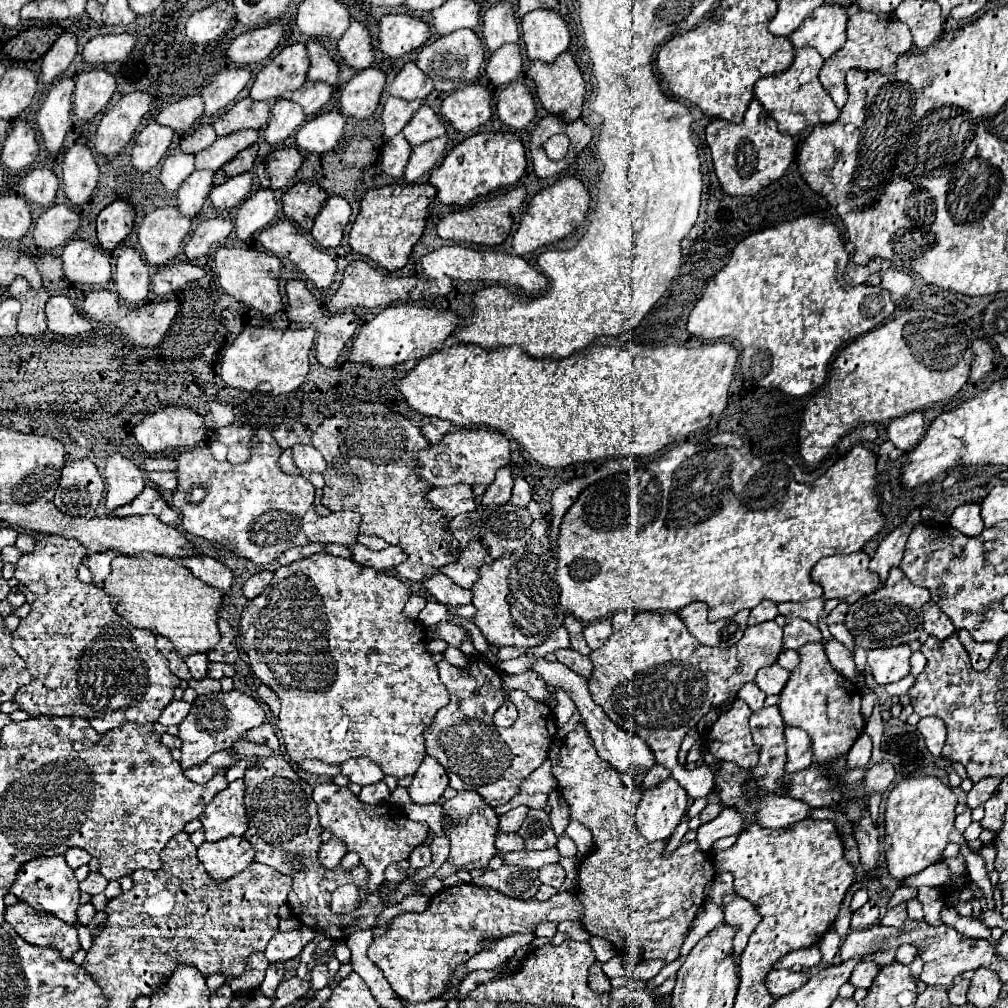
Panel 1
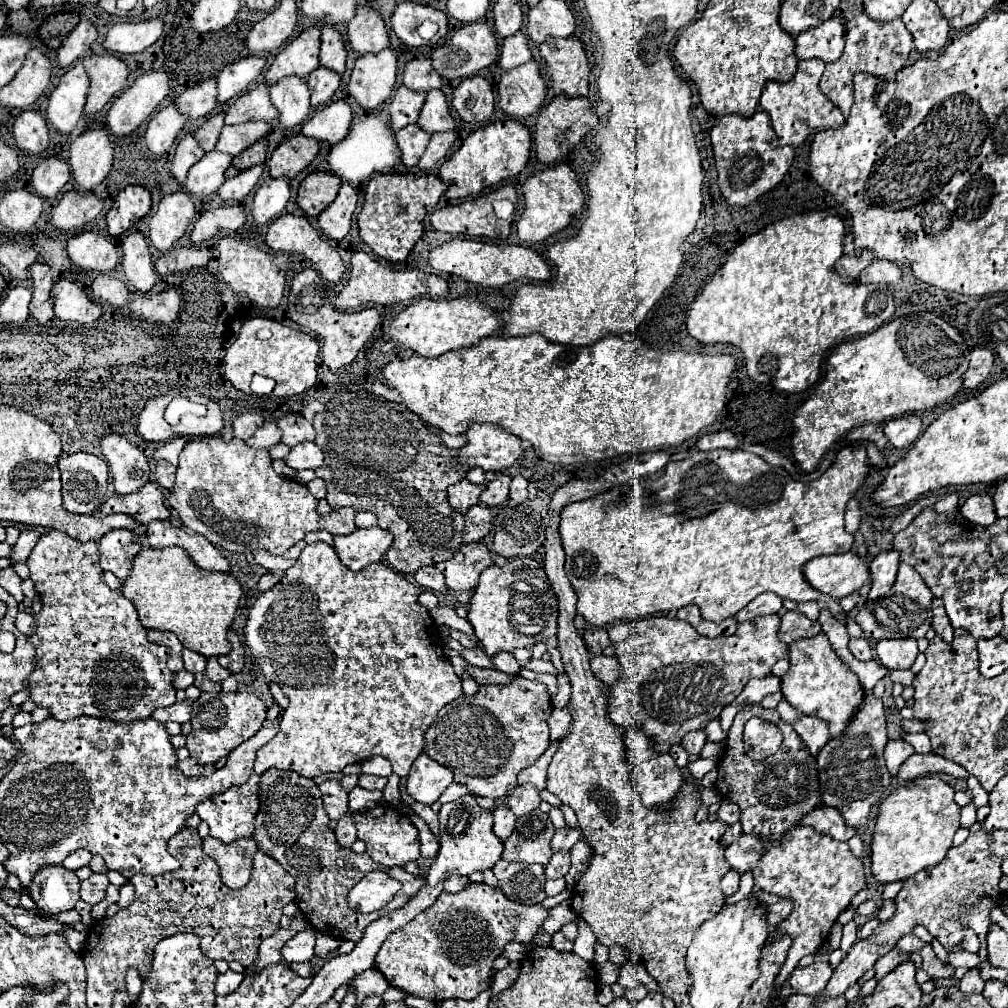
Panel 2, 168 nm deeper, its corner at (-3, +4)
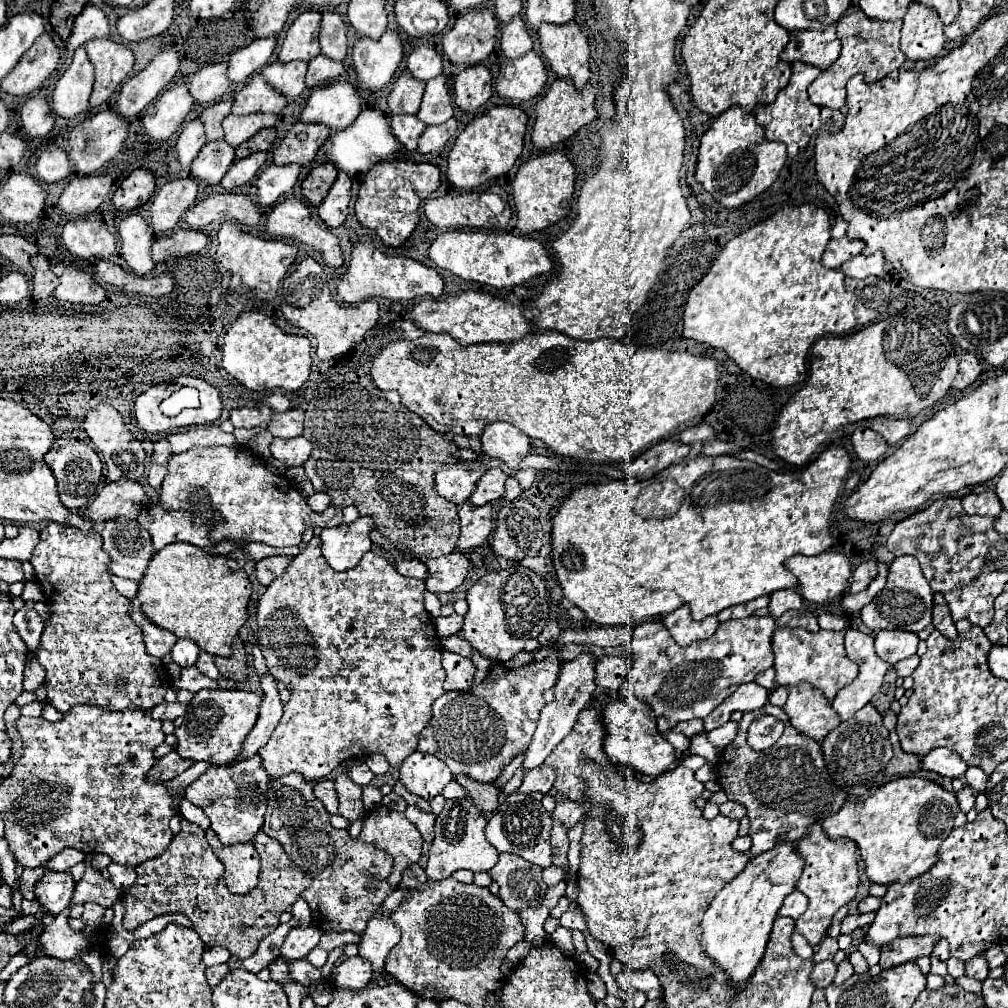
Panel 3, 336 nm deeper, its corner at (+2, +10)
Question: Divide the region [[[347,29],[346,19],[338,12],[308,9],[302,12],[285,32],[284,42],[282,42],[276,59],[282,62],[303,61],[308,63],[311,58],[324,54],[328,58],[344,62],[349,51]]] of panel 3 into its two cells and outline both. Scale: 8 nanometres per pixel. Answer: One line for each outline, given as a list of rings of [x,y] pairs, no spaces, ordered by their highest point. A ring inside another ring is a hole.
[[[308,9],[302,12],[285,32],[284,42],[277,60],[282,62],[303,61],[321,54],[319,32],[321,30],[322,10]]]
[[[322,10],[321,15],[321,30],[319,32],[321,54],[344,62],[349,51],[348,23],[343,16],[333,10]]]

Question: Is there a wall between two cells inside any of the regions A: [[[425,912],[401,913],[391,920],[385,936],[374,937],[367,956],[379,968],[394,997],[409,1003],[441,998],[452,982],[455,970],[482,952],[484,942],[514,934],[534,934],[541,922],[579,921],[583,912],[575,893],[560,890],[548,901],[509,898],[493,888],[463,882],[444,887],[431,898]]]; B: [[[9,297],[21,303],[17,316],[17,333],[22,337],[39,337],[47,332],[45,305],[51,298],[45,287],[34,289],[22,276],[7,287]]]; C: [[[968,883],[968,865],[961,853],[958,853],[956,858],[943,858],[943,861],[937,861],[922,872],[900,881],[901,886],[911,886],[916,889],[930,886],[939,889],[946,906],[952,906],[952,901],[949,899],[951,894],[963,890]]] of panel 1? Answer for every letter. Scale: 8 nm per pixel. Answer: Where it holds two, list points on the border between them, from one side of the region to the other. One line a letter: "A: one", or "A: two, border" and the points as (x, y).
A: one
B: one
C: two, border (942, 861), (947, 865), (949, 878), (948, 882), (939, 889)

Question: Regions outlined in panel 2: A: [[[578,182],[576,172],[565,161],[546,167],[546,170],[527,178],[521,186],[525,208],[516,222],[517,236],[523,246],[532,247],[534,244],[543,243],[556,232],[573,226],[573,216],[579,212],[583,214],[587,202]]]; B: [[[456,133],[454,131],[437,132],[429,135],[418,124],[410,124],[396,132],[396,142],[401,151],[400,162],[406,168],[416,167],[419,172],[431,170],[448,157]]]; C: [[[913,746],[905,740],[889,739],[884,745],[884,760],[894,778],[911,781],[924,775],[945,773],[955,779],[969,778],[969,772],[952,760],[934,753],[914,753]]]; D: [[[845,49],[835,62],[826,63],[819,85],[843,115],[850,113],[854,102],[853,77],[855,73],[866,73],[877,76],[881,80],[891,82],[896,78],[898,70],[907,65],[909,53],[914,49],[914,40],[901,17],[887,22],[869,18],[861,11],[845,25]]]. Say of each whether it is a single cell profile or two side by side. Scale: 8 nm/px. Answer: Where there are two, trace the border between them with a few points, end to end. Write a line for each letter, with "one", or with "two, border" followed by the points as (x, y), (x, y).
A: one
B: two, border (431, 135), (424, 151), (416, 166)
C: two, border (913, 753), (899, 765), (893, 776)
D: one

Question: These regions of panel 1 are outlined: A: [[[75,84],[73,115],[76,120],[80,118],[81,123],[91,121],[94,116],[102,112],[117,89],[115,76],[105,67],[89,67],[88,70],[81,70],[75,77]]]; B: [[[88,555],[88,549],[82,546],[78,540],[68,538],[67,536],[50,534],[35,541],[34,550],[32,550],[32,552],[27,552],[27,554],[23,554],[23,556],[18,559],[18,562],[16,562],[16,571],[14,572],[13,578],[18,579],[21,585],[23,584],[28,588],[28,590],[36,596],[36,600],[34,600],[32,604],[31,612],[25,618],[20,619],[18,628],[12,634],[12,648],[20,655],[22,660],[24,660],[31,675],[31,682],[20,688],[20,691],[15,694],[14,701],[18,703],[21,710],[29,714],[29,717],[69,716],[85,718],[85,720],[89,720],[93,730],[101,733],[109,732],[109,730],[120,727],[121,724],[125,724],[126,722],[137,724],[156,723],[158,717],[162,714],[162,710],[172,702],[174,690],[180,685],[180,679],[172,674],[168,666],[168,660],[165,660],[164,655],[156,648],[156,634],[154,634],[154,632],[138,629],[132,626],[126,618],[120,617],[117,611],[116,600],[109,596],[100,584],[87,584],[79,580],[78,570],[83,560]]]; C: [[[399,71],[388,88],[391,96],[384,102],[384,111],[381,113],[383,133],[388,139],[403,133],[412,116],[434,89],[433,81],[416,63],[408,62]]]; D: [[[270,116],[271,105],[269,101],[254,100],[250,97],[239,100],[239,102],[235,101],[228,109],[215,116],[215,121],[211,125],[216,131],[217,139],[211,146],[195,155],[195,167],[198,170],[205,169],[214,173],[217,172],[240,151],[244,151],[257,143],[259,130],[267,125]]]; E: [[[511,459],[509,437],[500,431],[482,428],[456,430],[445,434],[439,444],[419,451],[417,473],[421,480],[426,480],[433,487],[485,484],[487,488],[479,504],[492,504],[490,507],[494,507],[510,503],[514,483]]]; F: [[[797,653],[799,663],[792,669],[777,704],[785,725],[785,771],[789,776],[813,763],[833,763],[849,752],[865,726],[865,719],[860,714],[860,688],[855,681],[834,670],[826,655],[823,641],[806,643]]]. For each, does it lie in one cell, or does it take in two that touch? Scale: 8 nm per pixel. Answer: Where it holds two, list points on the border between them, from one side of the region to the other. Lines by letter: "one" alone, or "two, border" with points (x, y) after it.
A: one
B: one
C: two, border (391, 96), (394, 95), (405, 100), (420, 98), (423, 101)
D: two, border (258, 130), (252, 128), (239, 129), (230, 134), (217, 137)
E: two, border (509, 466), (501, 467), (487, 486)
F: two, border (785, 727), (787, 725), (800, 727), (809, 736), (813, 762)

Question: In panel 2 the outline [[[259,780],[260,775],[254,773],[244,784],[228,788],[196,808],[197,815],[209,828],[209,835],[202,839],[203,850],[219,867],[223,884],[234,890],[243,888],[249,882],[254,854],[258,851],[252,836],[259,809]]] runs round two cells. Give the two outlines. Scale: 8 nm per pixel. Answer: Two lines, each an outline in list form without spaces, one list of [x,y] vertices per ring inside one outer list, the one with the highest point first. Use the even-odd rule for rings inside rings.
[[[254,773],[244,784],[228,788],[198,805],[196,813],[202,822],[208,824],[209,836],[226,843],[253,836],[255,816],[259,809],[259,780],[260,775]]]
[[[207,835],[202,839],[202,847],[219,867],[221,881],[225,886],[238,890],[247,885],[252,874],[254,854],[258,851],[253,837],[226,843]]]

